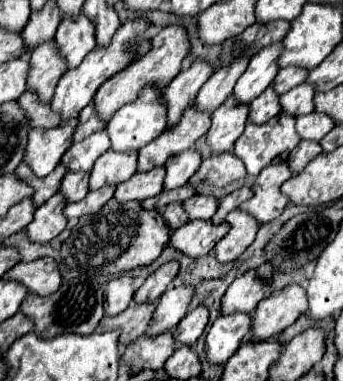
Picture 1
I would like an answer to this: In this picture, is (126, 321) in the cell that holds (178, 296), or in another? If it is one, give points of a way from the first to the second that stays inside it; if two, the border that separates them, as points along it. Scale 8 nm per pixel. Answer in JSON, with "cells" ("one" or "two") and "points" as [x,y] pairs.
{"cells":"two","points":[[146,334],[154,310],[157,308],[158,302]]}

